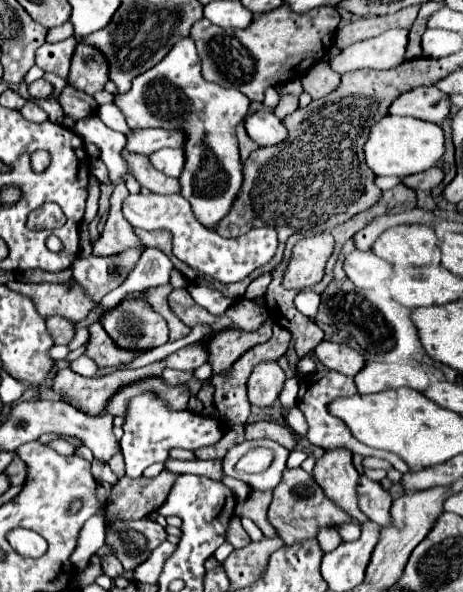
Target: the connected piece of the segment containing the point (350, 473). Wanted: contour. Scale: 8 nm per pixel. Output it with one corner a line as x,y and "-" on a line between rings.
330,449
326,451
312,471
316,483
324,489
324,493
336,501
346,513
354,517
354,521
366,521
366,515
358,511
356,505
356,485
360,473
352,465
352,453
346,449

